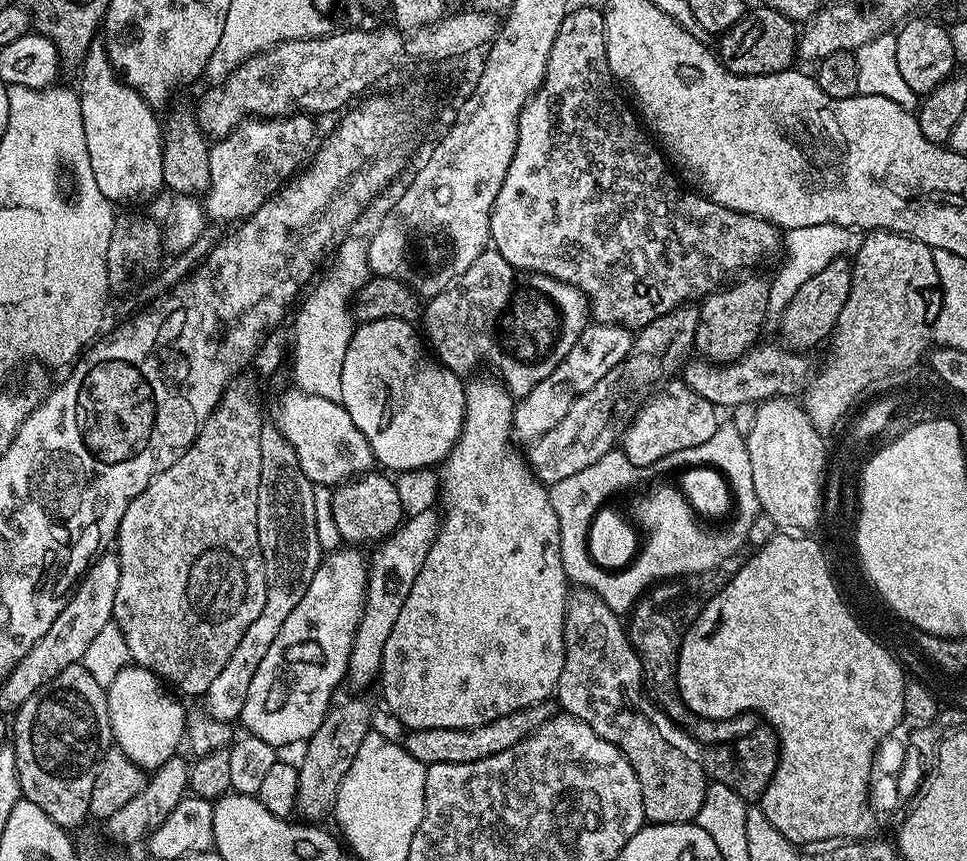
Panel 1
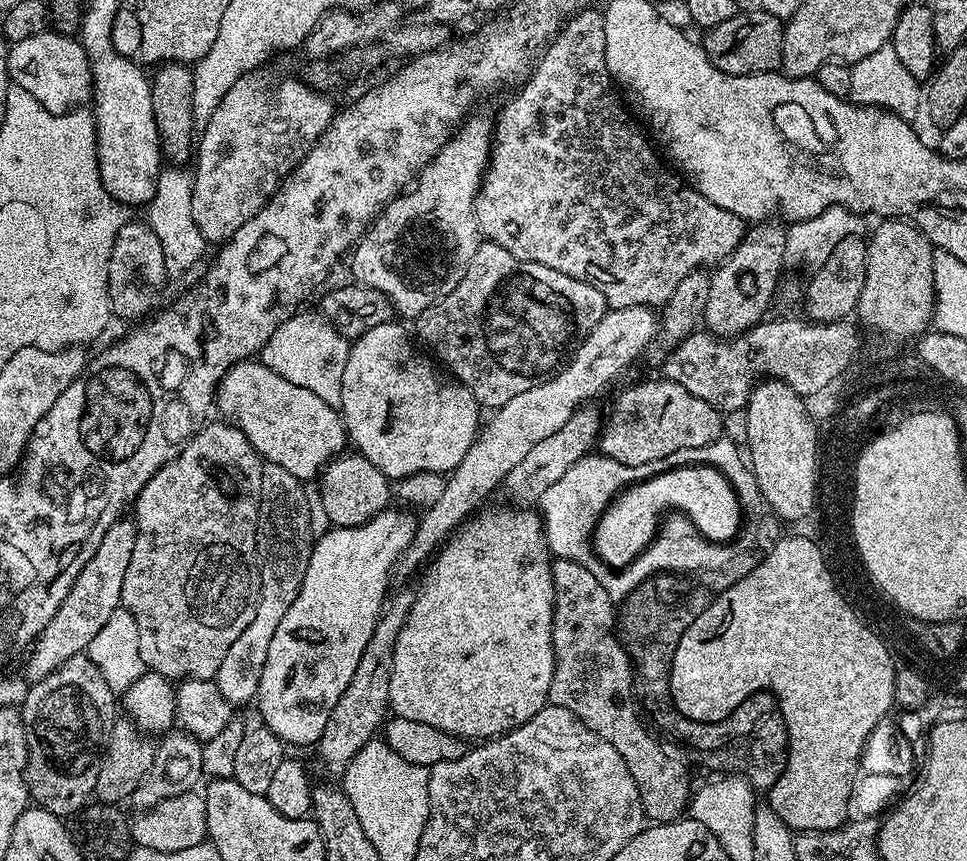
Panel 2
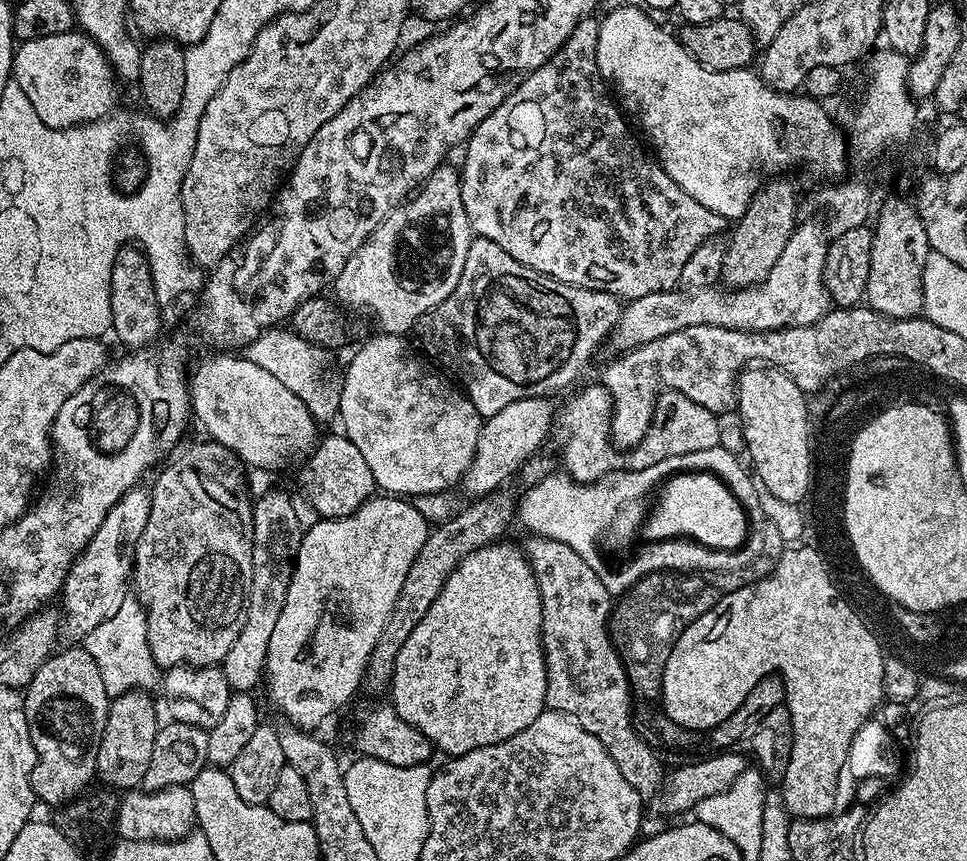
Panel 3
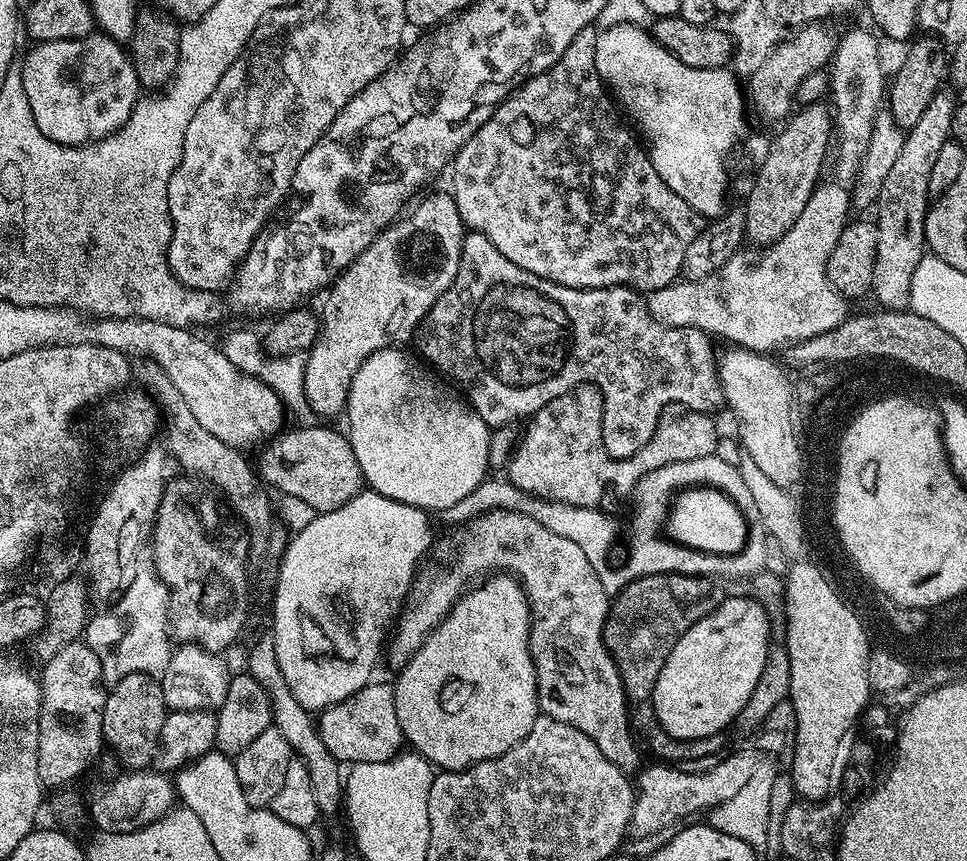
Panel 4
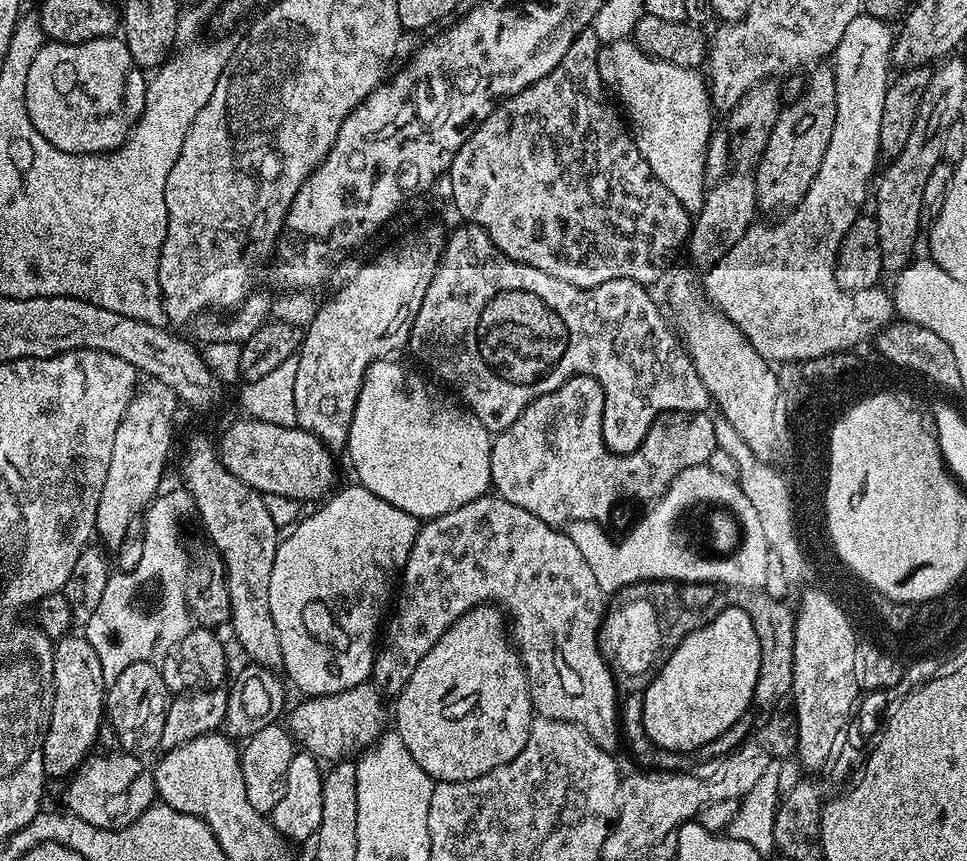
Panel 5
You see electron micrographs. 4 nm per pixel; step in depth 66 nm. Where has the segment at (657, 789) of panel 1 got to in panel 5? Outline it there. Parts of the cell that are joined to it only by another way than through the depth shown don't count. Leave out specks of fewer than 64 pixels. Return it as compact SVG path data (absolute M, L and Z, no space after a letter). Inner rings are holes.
M495 494L479 496L477 500L466 502L441 516L425 519L420 524L420 533L414 538L414 546L410 550L408 561L404 563L404 567L399 573L398 595L395 597L394 607L387 617L386 627L383 629L382 639L376 650L376 657L372 660L371 683L375 684L378 691L385 697L399 696L400 691L406 686L406 682L410 682L410 674L414 674L414 666L418 666L418 662L422 662L422 658L426 658L430 646L434 646L434 642L438 642L438 638L443 632L454 622L458 622L458 618L462 618L462 614L466 614L471 608L476 607L478 602L495 602L506 613L506 620L510 625L510 639L516 651L520 653L520 660L524 664L524 673L528 675L528 689L532 699L533 713L546 720L565 720L568 724L576 724L602 751L615 753L616 747L620 744L620 738L622 738L621 709L618 707L616 680L612 677L612 669L608 666L598 635L600 625L604 623L606 594L598 586L598 578L594 578L594 570L590 570L586 558L578 551L578 546L574 546L567 531L542 522L542 518L530 514L530 510L522 510L522 506L514 506L514 502L506 502Z

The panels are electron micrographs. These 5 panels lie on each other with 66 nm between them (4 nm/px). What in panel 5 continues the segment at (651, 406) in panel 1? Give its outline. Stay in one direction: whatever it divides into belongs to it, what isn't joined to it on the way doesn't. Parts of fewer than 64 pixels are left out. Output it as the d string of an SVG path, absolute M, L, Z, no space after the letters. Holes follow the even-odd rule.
M575 376L567 380L558 390L550 390L550 394L530 402L530 406L526 406L522 410L522 414L518 414L515 422L506 431L499 433L493 439L492 453L490 454L490 474L492 475L491 487L494 489L495 495L502 497L506 502L514 502L514 506L522 506L522 510L530 510L530 514L542 518L542 522L553 526L567 526L573 520L604 522L604 519L611 514L612 507L619 500L648 500L647 502L655 502L667 490L670 482L679 472L686 470L690 466L707 464L708 459L711 457L711 452L717 448L714 436L714 422L708 412L666 412L664 415L659 416L650 426L650 430L646 434L642 446L638 446L638 450L634 450L628 456L617 456L609 452L602 443L602 412L598 407L597 396L598 385L596 381L589 376Z

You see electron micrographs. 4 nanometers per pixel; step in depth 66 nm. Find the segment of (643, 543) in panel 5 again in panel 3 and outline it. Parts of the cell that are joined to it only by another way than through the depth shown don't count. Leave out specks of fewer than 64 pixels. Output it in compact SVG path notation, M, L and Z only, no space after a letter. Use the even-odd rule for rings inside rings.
M718 447L710 450L694 450L694 454L678 454L678 458L662 458L662 462L654 462L654 466L646 466L646 470L633 472L617 470L591 482L577 482L564 474L559 474L560 476L549 474L535 486L529 487L525 496L523 494L519 497L518 520L520 524L522 522L529 528L527 530L529 533L545 536L554 542L566 542L566 546L570 546L570 550L580 555L589 564L590 570L594 570L594 574L602 578L602 586L606 586L606 590L613 594L627 592L643 576L663 573L665 571L663 568L699 568L699 570L733 568L733 565L744 564L749 557L753 556L753 553L762 552L762 534L754 534L750 546L746 546L742 554L728 554L728 556L708 552L708 544L702 542L694 532L668 534L668 536L662 536L658 548L652 548L650 552L646 552L632 568L628 568L628 572L618 576L606 574L606 568L598 564L596 552L600 550L612 556L612 544L608 534L608 526L612 524L612 520L622 520L616 516L620 516L628 504L634 504L634 498L642 500L648 488L658 478L662 478L664 474L676 468L710 468L712 466L716 472L726 474L728 480L742 480L742 500L746 502L744 508L748 508L746 510L748 516L754 518L754 528L763 528L766 520L760 513L760 507L757 507L756 494L753 491L753 473L745 465L744 469L740 461L742 460L739 455Z

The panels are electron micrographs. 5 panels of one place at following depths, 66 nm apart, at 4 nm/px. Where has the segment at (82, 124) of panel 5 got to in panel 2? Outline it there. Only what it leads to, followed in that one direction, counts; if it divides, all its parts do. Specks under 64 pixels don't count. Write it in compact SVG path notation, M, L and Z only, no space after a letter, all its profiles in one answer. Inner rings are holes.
M59 30L34 34L34 38L26 38L23 42L11 45L8 49L8 79L15 87L26 90L26 94L34 94L38 103L55 116L87 105L92 98L92 63L88 60L86 50L75 35Z

